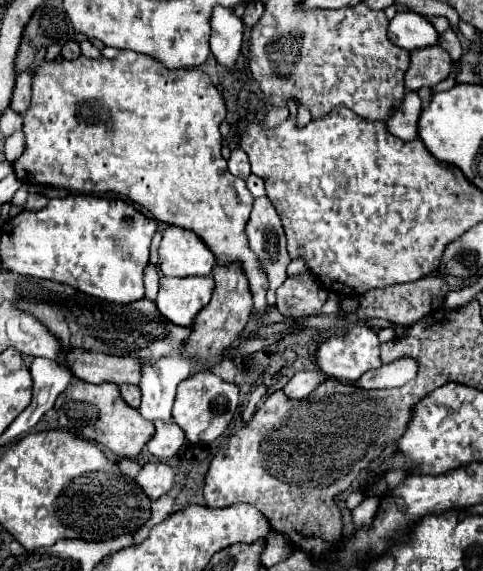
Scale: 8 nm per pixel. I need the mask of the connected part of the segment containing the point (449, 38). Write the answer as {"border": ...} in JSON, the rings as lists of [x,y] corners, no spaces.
{"border":[[[447,30],[445,34],[439,36],[439,46],[451,54],[453,62],[457,62],[461,58],[461,42],[453,30]]]}

